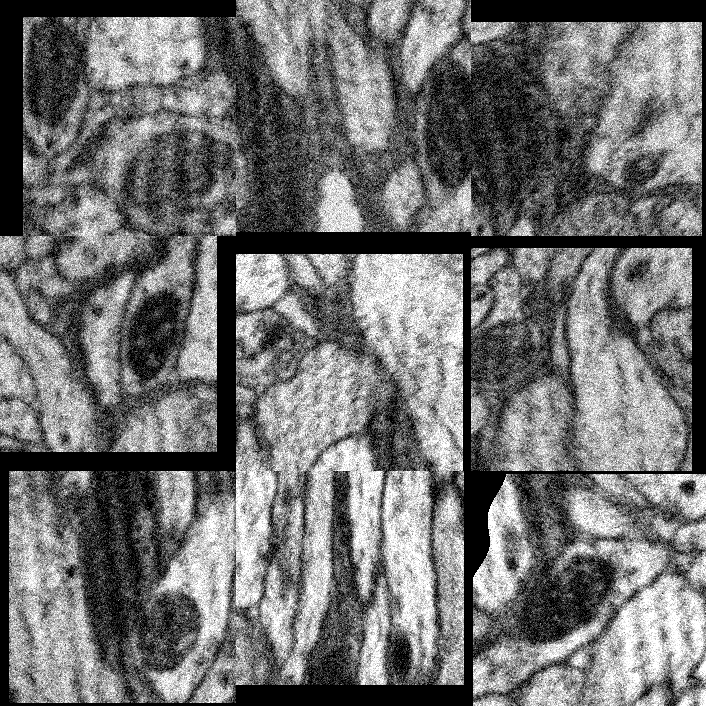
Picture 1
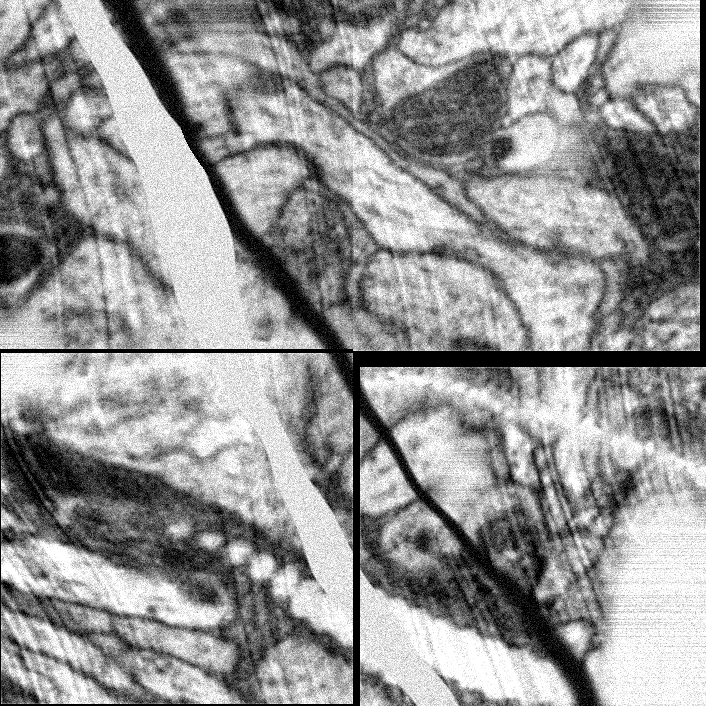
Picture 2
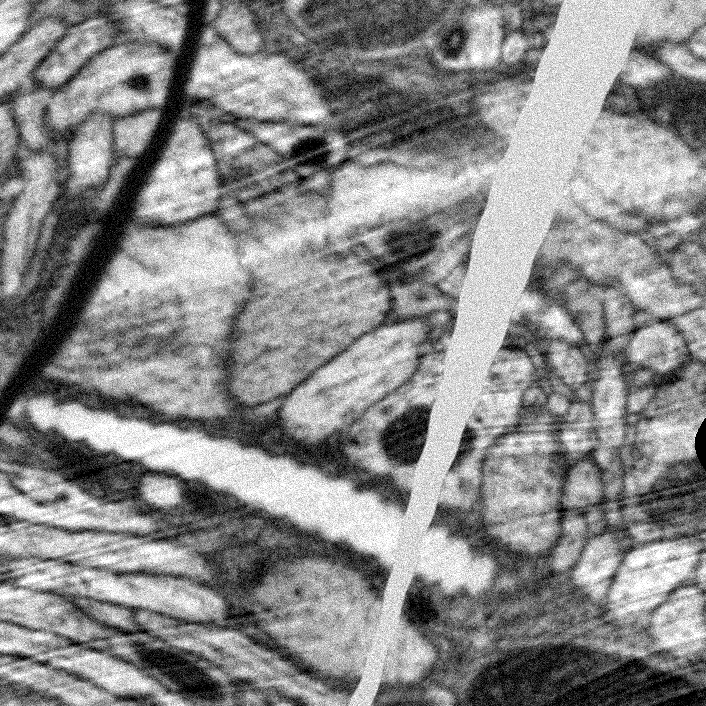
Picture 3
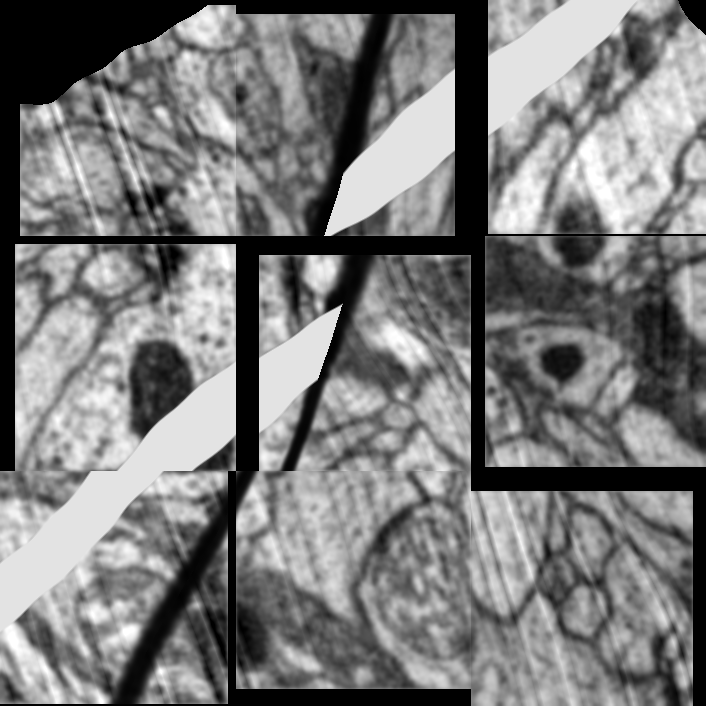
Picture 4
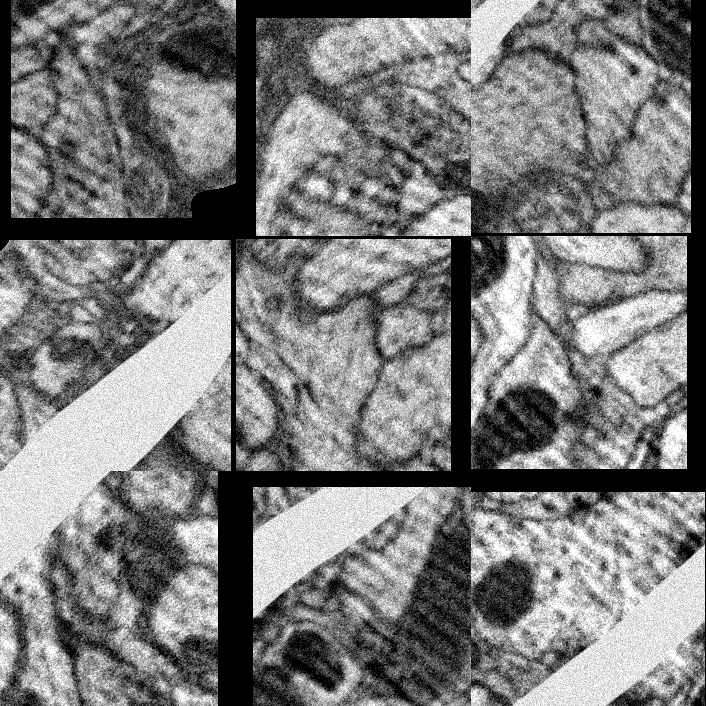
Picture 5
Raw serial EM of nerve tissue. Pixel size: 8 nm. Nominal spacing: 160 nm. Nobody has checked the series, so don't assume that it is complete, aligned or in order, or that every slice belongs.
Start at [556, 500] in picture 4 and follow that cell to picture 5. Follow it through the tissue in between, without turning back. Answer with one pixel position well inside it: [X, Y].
[26, 60]

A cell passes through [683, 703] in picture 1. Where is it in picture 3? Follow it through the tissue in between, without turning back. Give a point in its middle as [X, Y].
[169, 177]

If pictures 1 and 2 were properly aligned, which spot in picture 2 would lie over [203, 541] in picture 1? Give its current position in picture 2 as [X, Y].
[101, 574]

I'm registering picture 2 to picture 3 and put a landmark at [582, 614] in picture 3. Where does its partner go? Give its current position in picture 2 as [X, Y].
[549, 698]

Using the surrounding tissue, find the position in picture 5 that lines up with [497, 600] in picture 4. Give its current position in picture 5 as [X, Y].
[369, 247]

